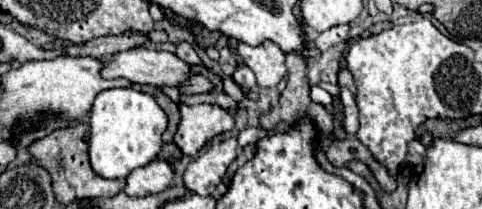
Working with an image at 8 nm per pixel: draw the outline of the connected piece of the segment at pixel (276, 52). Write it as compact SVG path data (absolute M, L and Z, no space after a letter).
M264 42L260 46L240 44L238 54L242 62L256 74L258 86L276 86L288 74L284 64L286 54L274 42Z

